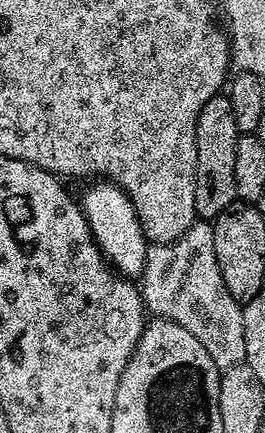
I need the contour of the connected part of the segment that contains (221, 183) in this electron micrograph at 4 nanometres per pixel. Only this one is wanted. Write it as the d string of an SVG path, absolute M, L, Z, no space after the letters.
M218 95L203 107L197 124L197 174L195 175L195 207L202 222L216 222L219 215L238 204L235 187L235 151L243 135L235 123L235 111L228 96Z

